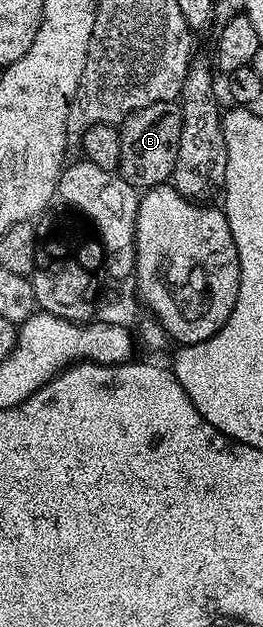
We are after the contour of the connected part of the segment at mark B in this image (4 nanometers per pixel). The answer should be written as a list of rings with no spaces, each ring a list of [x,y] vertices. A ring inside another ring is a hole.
[[[161,101],[160,103],[152,103],[143,109],[137,109],[133,115],[121,122],[118,129],[120,163],[117,172],[139,191],[167,184],[174,175],[181,126],[182,111],[175,102]]]

